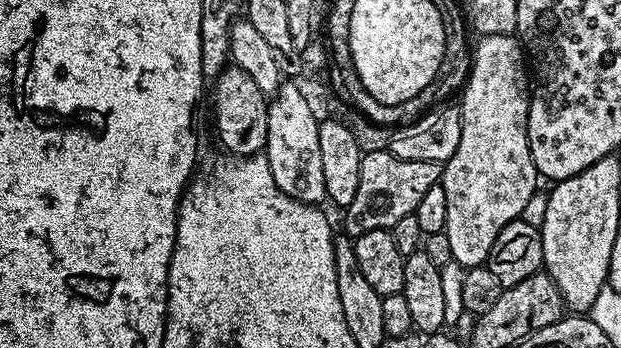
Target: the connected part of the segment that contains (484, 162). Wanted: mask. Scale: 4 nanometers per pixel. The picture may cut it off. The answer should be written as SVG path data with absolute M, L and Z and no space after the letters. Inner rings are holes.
M516 34L482 35L476 40L473 52L473 68L469 80L459 95L461 108L461 132L455 153L443 164L439 186L447 193L447 221L445 236L451 241L453 262L463 268L480 267L495 245L495 237L512 219L519 219L523 205L531 201L533 192L538 190L539 176L527 137L529 101L531 98L531 75L527 70L527 56Z

